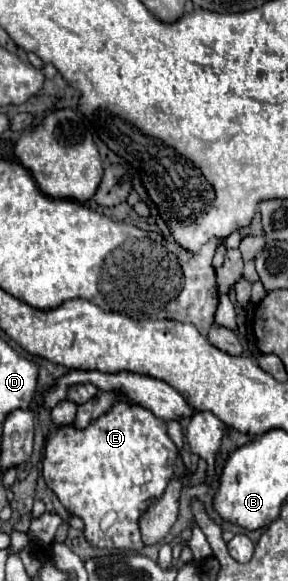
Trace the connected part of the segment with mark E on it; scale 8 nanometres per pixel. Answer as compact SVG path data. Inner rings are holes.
M127 400L115 402L115 406L91 422L87 428L79 430L73 424L59 426L47 438L43 476L47 486L57 494L61 504L85 522L85 538L93 548L107 550L135 550L139 552L145 544L139 534L137 520L151 498L163 494L167 482L173 478L173 466L177 460L177 446L167 434L167 426L161 418L153 416L151 410L131 404Z

